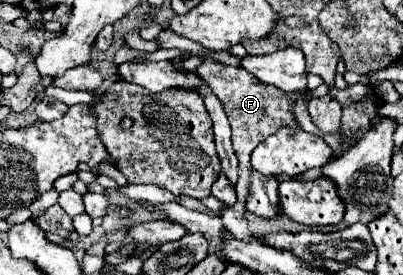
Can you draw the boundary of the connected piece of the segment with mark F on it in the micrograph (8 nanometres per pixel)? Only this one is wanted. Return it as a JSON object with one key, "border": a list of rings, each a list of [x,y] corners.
{"border":[[[205,60],[197,72],[207,78],[213,94],[219,96],[219,100],[223,100],[223,108],[227,112],[227,118],[231,122],[231,128],[233,128],[233,150],[239,158],[239,180],[237,180],[237,202],[231,206],[231,208],[225,208],[223,210],[223,224],[227,230],[231,230],[231,234],[243,242],[251,240],[253,234],[247,226],[247,218],[245,218],[245,200],[247,200],[247,194],[251,192],[251,162],[249,162],[249,156],[253,152],[253,148],[263,142],[267,136],[275,134],[279,128],[283,126],[295,126],[299,124],[295,120],[295,114],[293,114],[293,104],[303,98],[303,100],[309,100],[311,98],[311,90],[303,90],[303,92],[283,92],[279,90],[277,86],[271,86],[271,84],[265,84],[265,82],[259,82],[253,74],[249,74],[247,70],[243,68],[233,68],[233,66],[225,66],[225,64],[217,64],[217,62],[211,62],[211,60]]]}

